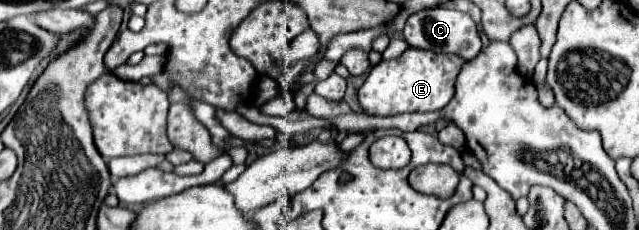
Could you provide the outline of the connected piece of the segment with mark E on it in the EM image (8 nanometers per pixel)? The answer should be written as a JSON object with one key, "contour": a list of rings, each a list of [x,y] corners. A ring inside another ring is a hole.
{"contour":[[[408,48],[400,58],[382,60],[366,76],[358,90],[358,102],[364,114],[396,116],[404,112],[436,112],[454,96],[454,80],[464,60],[450,54],[430,54],[428,50]]]}

